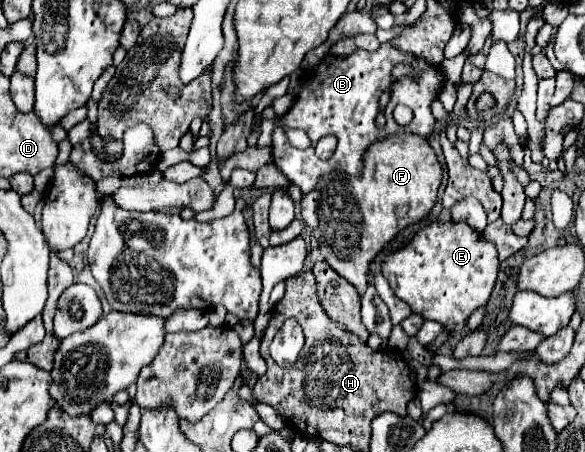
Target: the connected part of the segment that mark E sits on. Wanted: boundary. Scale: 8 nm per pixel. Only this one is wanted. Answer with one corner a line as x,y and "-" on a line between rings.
435,222
417,232
405,248
385,258
383,276
413,312
441,322
445,330
459,332
471,312
489,302
497,280
497,250
465,222

